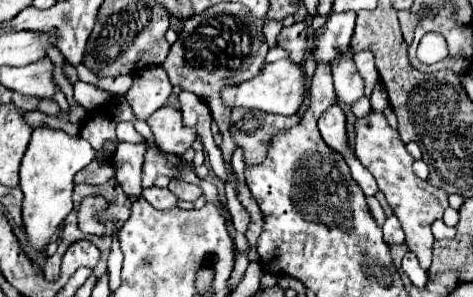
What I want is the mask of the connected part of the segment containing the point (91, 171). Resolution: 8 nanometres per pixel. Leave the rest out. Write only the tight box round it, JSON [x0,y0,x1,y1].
[74,162,114,184]

